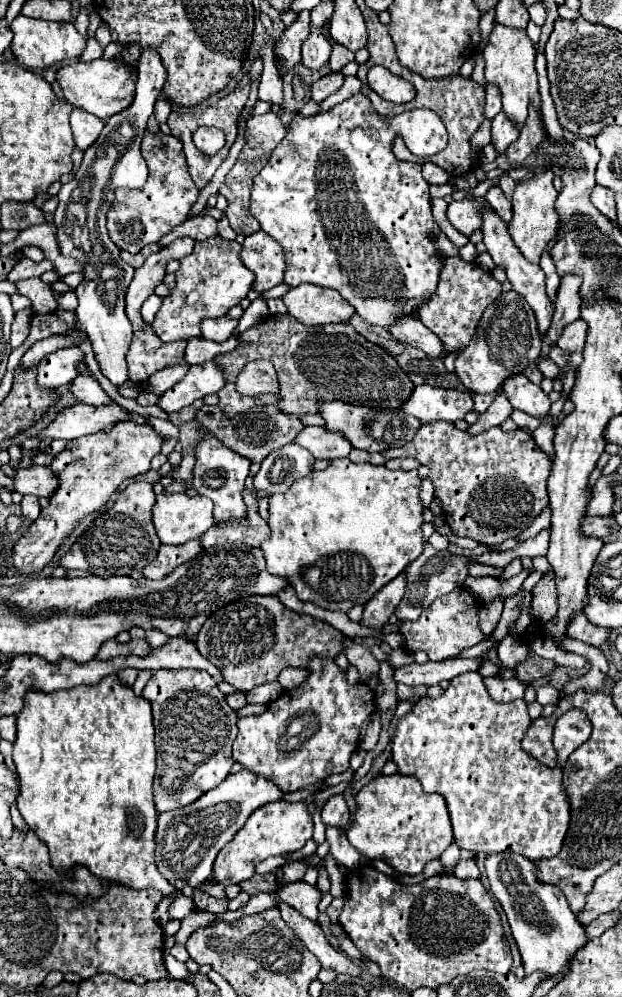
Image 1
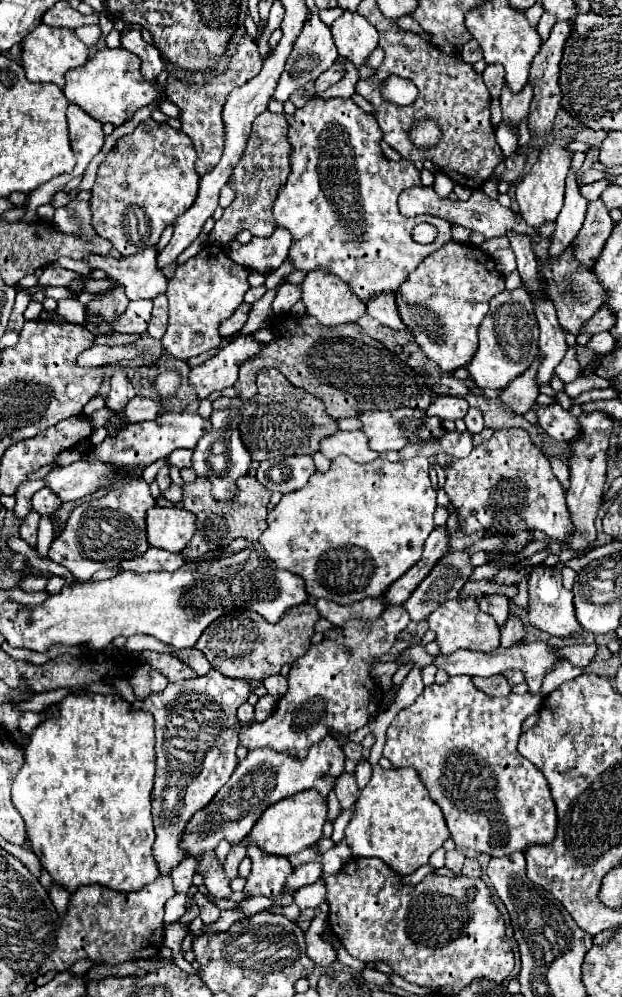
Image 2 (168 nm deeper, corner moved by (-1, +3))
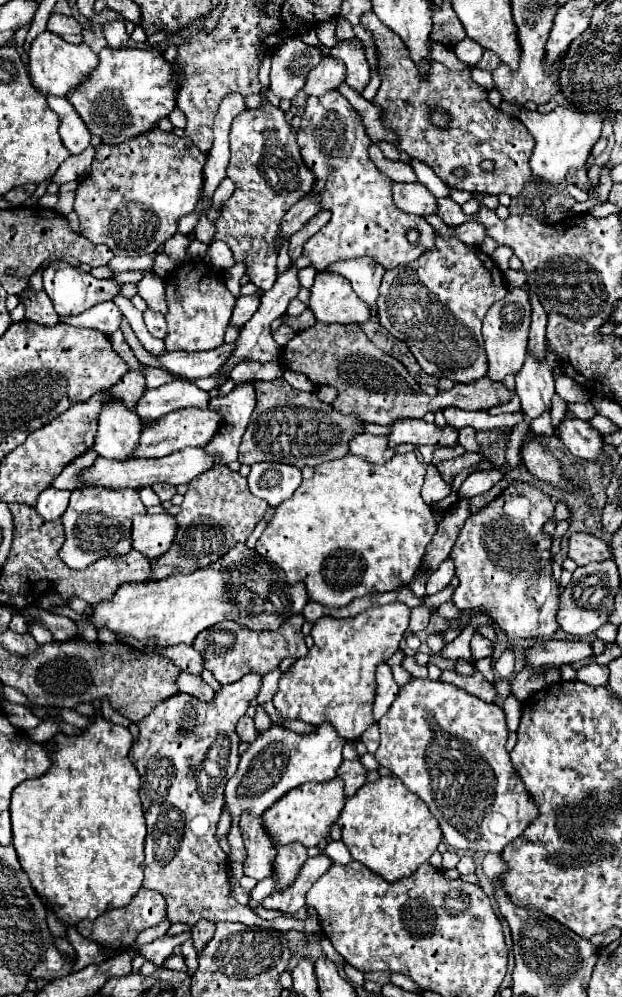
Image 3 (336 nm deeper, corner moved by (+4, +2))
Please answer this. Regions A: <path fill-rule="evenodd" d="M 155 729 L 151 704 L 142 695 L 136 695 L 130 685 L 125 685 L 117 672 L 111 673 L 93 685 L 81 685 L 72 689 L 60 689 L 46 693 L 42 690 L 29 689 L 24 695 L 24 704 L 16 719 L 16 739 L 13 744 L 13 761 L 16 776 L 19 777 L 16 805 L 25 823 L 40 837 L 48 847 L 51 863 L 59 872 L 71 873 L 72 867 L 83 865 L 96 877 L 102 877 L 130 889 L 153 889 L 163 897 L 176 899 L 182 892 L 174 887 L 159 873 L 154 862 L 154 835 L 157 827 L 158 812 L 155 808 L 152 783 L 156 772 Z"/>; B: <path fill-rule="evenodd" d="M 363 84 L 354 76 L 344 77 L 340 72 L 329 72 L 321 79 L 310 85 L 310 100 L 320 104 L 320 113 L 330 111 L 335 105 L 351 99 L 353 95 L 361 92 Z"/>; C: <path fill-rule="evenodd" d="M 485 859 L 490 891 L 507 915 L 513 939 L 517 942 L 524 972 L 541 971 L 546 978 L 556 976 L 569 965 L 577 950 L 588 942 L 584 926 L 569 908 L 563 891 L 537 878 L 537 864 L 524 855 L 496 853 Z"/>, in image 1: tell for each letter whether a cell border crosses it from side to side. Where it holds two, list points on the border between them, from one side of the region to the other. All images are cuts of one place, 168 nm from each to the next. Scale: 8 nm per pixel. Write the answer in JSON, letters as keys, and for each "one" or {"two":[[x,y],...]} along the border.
{"A":"one","B":{"two":[[345,77],[342,80],[341,86],[329,94],[320,104]]},"C":"one"}

